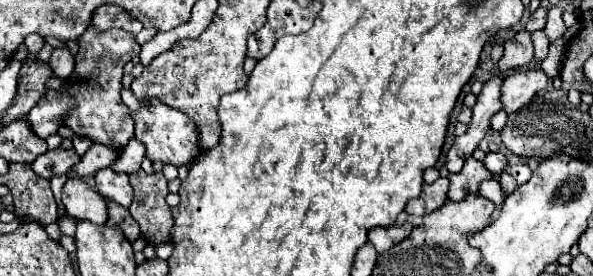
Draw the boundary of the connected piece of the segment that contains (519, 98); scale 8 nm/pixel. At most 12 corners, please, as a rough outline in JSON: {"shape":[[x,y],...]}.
{"shape":[[528,67],[504,79],[502,105],[522,109],[546,89],[542,67]]}

